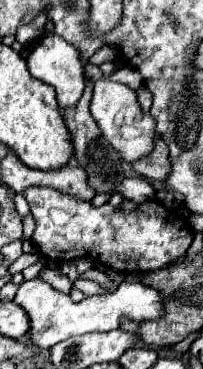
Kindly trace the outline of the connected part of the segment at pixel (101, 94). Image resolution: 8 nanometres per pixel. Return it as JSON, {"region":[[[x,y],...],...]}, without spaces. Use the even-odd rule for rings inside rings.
{"region":[[[102,78],[94,82],[94,94],[92,94],[92,104],[90,104],[92,118],[96,120],[98,128],[102,130],[102,136],[108,140],[108,144],[118,152],[118,156],[134,164],[142,158],[146,158],[154,150],[154,140],[156,140],[156,120],[152,120],[150,114],[142,112],[136,92],[130,90],[124,84],[116,84],[110,78]]]}

